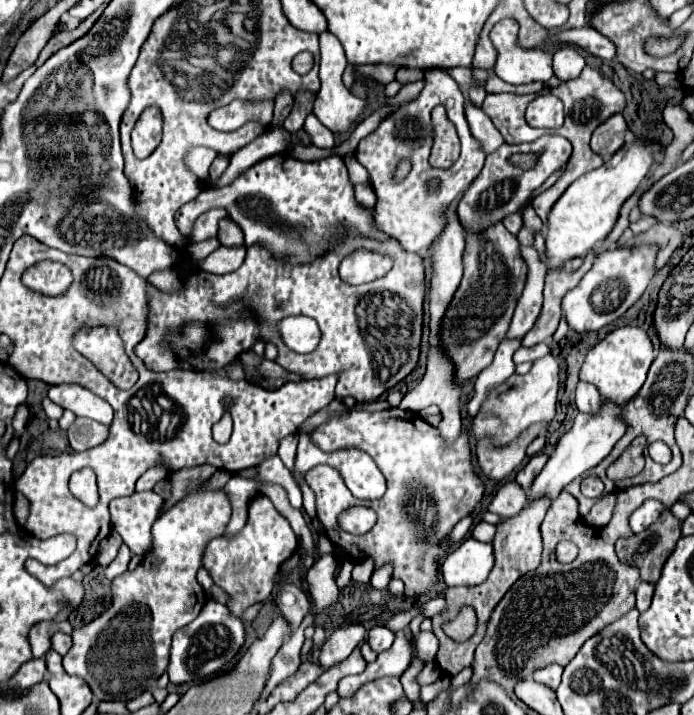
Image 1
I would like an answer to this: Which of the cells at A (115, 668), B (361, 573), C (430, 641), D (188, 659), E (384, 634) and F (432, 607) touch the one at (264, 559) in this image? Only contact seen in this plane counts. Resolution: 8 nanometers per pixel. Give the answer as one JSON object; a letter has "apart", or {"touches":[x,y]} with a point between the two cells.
{"A":{"touches":[206,546]},"B":"apart","C":"apart","D":{"touches":[232,612]},"E":"apart","F":"apart"}

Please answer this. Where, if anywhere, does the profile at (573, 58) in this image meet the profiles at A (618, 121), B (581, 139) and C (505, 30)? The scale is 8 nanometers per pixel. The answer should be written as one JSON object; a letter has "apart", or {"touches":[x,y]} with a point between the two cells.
{"A":"apart","B":{"touches":[576,76]},"C":{"touches":[552,66]}}

